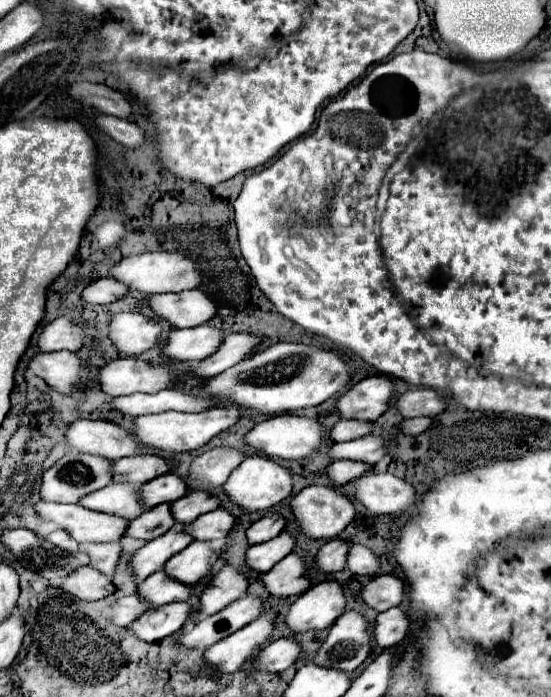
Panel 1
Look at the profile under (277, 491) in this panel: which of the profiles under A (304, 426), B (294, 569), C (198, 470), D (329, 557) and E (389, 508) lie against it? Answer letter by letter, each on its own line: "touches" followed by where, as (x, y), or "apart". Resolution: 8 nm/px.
A: touches (268, 456)
B: apart
C: touches (233, 470)
D: apart
E: apart

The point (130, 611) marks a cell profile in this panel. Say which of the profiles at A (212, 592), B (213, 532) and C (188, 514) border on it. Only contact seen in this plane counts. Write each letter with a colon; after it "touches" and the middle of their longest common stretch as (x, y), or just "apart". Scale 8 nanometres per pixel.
A: apart
B: apart
C: apart

